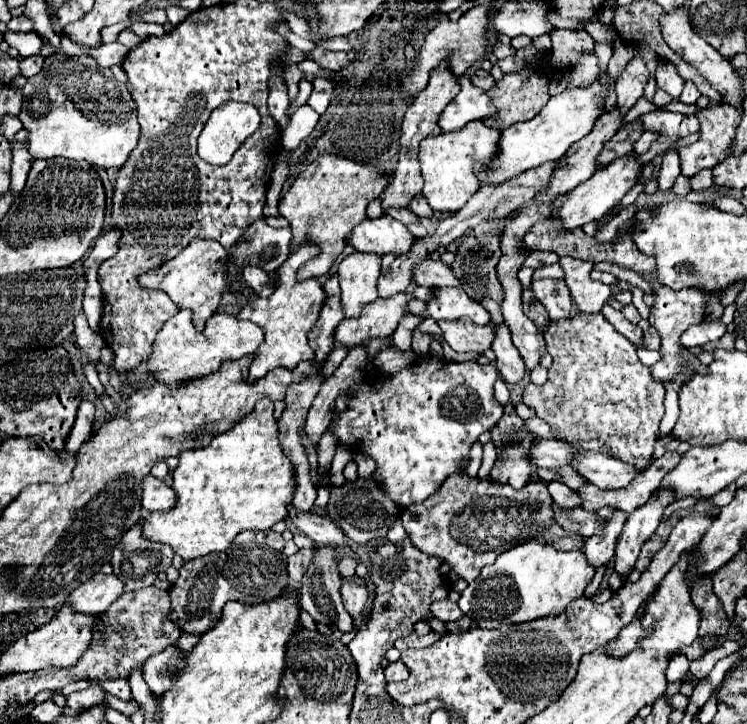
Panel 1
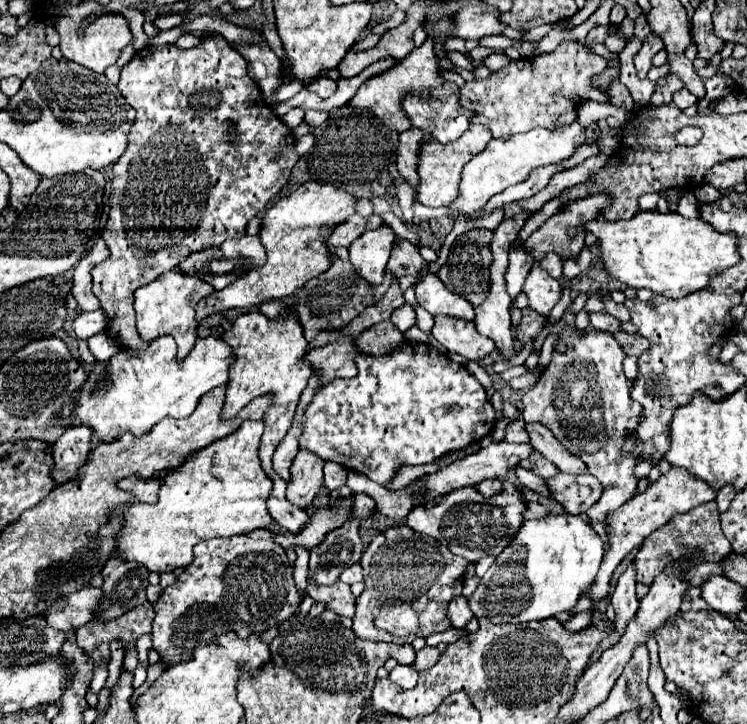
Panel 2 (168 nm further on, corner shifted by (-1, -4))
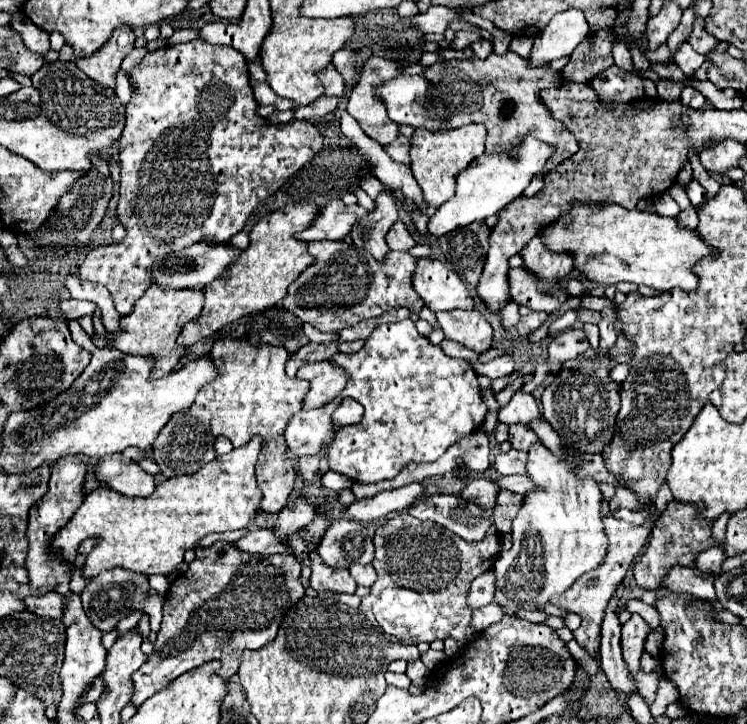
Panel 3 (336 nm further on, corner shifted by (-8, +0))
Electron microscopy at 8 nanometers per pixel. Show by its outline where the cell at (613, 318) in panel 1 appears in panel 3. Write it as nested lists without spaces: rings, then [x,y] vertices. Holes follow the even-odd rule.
[[[577,307],[577,321],[579,323],[599,323],[601,315],[597,311],[589,311],[589,309],[583,309],[583,307]]]

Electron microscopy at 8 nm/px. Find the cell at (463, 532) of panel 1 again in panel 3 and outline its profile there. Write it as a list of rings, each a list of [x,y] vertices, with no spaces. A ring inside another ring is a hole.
[[[431,495],[421,497],[409,513],[423,521],[435,521],[465,541],[479,541],[491,521],[483,519],[483,509],[475,507],[475,503],[463,503],[457,495]]]

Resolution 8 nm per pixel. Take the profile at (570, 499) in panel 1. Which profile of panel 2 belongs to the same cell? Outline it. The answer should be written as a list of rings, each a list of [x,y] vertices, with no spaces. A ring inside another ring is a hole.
[[[516,467],[516,477],[518,477],[520,485],[524,485],[524,487],[528,487],[528,489],[544,495],[544,497],[552,497],[552,495],[550,495],[550,489],[546,487],[546,481],[544,481],[540,475],[530,473],[530,471],[526,471],[524,467]]]

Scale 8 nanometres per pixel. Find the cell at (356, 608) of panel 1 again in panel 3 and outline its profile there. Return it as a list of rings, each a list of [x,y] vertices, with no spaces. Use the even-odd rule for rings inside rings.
[[[317,551],[309,553],[309,561],[311,561],[311,587],[315,591],[339,591],[339,593],[355,593],[355,579],[351,579],[349,569],[335,569],[325,565],[319,559]]]

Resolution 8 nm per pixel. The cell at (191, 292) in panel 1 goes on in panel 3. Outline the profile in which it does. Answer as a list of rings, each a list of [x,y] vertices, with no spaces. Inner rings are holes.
[[[151,285],[145,295],[135,303],[133,311],[125,317],[121,317],[121,325],[117,333],[107,333],[105,337],[93,335],[91,341],[97,349],[115,347],[121,353],[127,355],[141,355],[141,357],[153,357],[153,369],[151,379],[159,379],[171,373],[175,363],[183,357],[185,349],[177,347],[177,337],[183,329],[183,325],[199,315],[203,309],[203,293],[201,291],[159,291],[159,287]]]

